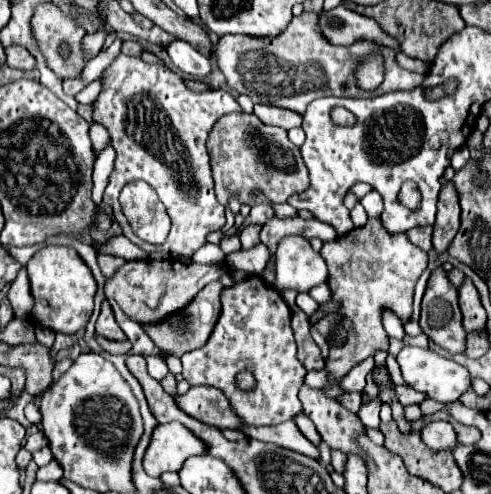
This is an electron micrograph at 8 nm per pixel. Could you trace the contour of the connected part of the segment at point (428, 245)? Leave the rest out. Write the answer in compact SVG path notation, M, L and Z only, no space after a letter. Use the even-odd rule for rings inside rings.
M432 226L412 228L410 232L406 232L406 236L410 238L412 244L416 244L418 248L422 248L424 252L430 252L432 250Z

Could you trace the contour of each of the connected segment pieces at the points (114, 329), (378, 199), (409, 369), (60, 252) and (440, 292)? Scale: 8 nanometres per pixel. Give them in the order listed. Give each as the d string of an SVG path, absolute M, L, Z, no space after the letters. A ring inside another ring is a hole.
M104 300L104 304L102 304L100 316L98 316L98 320L96 320L96 334L104 336L104 338L108 338L108 340L118 340L118 342L126 340L124 332L122 332L120 326L116 324L114 314L112 314L112 308L110 308L110 304L108 304L106 300Z
M372 190L372 192L368 192L362 200L362 206L366 208L366 212L368 212L368 216L374 216L374 218L378 218L380 214L382 214L382 196L376 192L376 190Z
M404 346L400 354L396 356L404 380L418 392L426 394L426 398L434 398L438 402L454 402L460 398L460 394L470 386L470 374L464 366L438 356L432 350L416 348L416 346Z
M44 246L30 258L26 270L34 296L34 308L30 316L36 324L62 334L74 334L86 328L94 310L98 286L90 268L72 246Z
M442 266L438 270L434 270L430 280L428 280L426 294L424 294L424 300L422 300L420 328L434 344L442 346L450 354L464 352L464 348L466 348L466 332L462 328L462 314L460 314L460 308L458 308L458 290L452 286L452 282L448 280L446 270L442 270Z

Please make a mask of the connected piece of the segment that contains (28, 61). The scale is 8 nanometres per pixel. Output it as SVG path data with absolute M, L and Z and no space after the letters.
M8 46L6 48L6 58L8 58L8 66L10 68L18 68L18 70L34 70L36 62L32 58L32 54L22 48L22 46Z

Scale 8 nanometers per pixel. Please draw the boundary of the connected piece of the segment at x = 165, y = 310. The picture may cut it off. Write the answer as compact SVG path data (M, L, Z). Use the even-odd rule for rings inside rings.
M130 260L106 282L106 296L114 298L122 312L138 324L158 324L180 312L210 282L228 274L226 264L184 264L176 260Z

